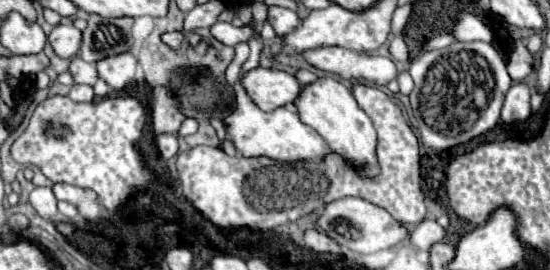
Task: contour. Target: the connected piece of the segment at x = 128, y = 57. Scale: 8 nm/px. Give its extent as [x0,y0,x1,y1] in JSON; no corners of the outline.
[97,52,137,92]

